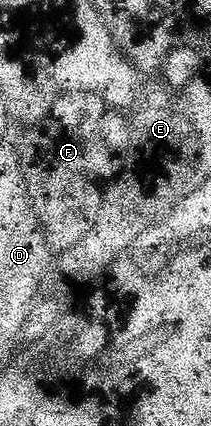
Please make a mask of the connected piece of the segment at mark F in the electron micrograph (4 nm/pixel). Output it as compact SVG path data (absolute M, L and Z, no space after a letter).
M63 91L52 105L48 117L25 132L22 143L17 144L18 160L22 166L22 176L26 192L38 218L38 224L46 238L51 252L72 249L76 241L81 241L84 233L92 229L96 213L100 213L102 192L113 180L127 150L130 133L128 119L121 110L110 107L96 93Z

